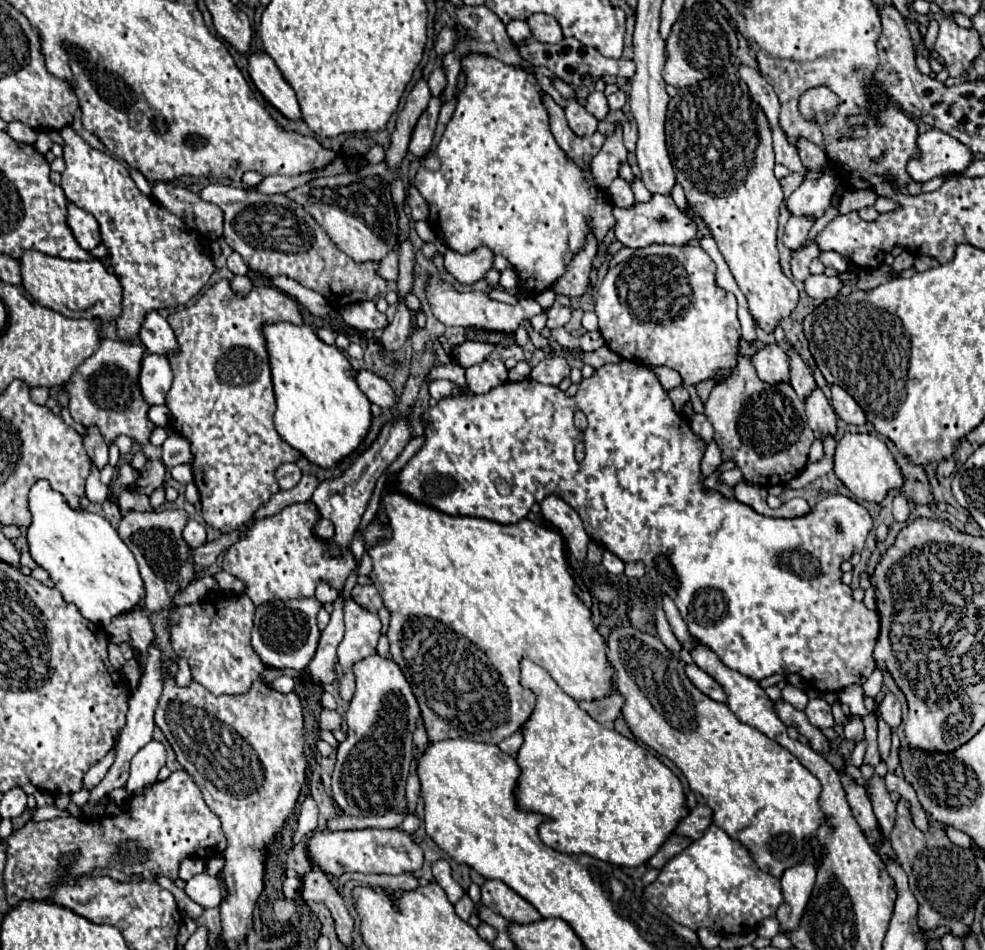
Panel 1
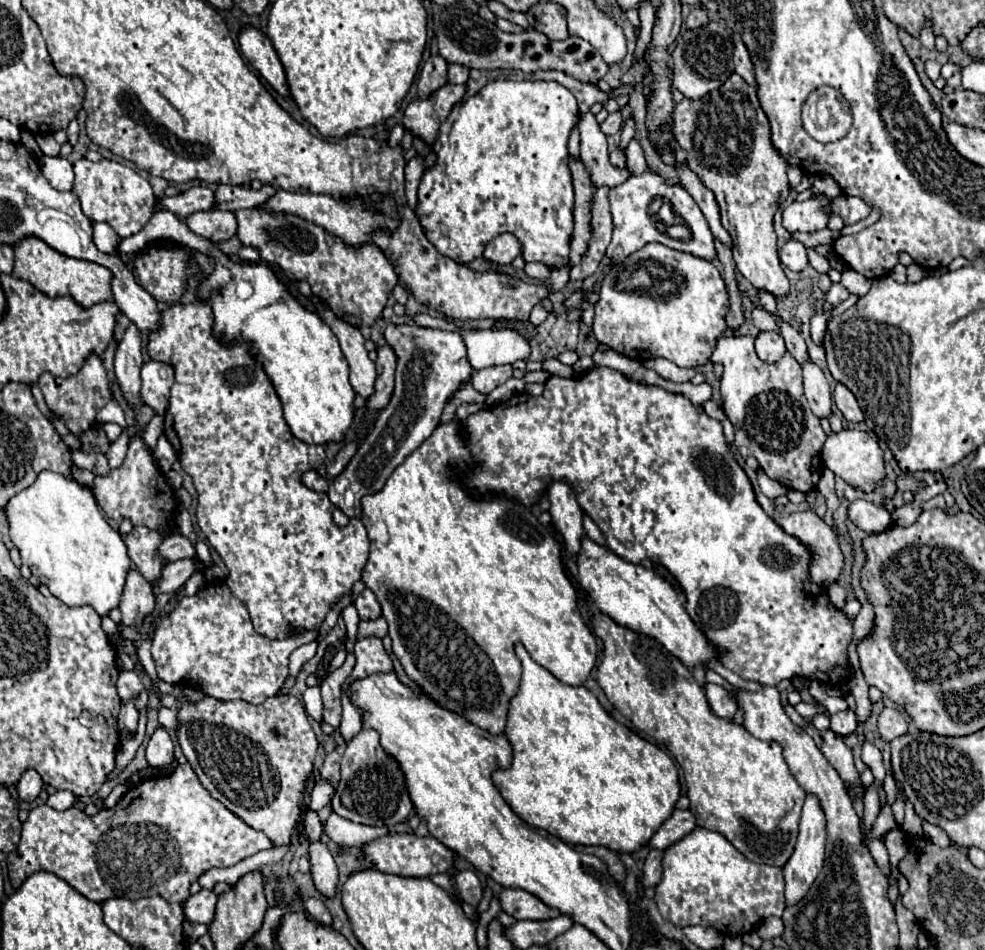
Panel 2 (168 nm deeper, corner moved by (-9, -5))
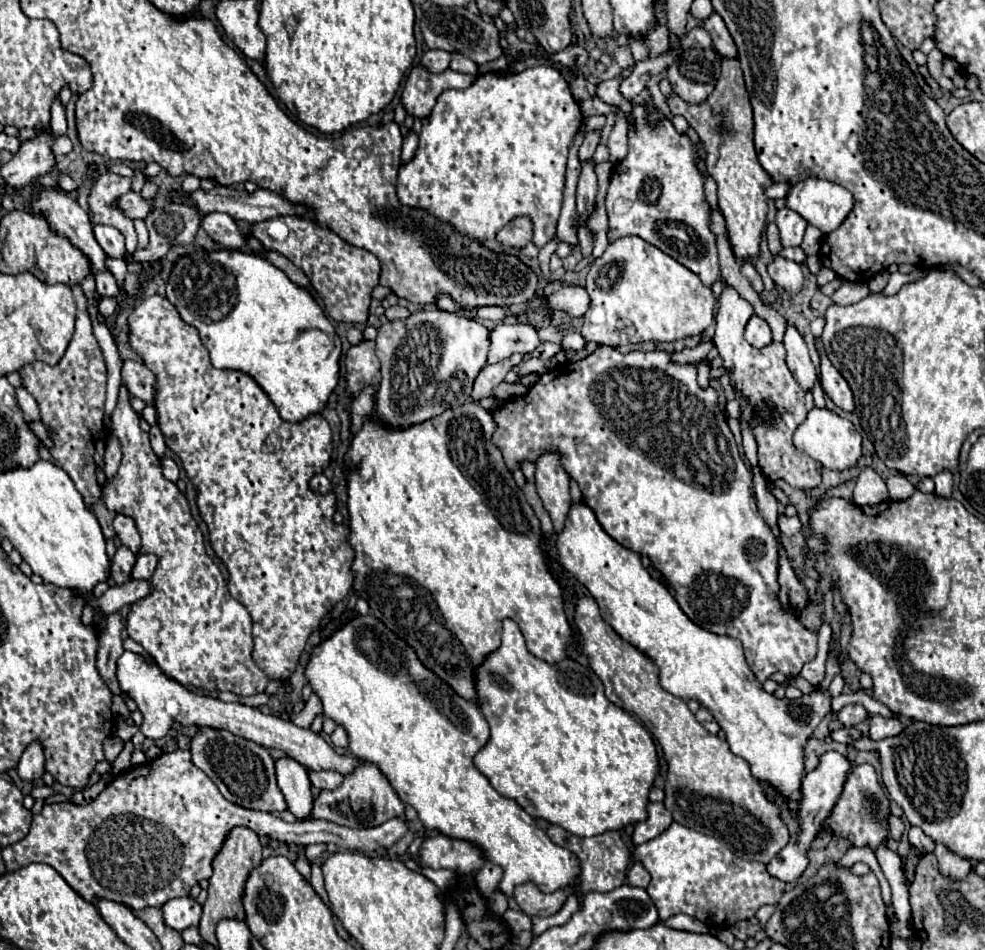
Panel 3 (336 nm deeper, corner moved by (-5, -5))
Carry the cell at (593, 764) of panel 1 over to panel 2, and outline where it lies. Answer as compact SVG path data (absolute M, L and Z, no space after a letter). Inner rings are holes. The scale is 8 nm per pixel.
M516 644L514 652L516 652L518 660L522 662L522 678L520 678L520 686L518 686L516 696L512 696L512 700L508 702L508 724L506 724L506 730L504 730L504 734L506 734L510 746L512 746L512 764L506 770L498 768L496 772L492 772L492 780L494 780L496 788L500 790L504 800L510 804L510 808L526 824L530 824L534 828L542 828L542 830L550 832L552 836L558 836L560 840L564 840L568 844L600 844L600 846L606 846L606 848L616 850L616 852L634 852L634 850L638 850L640 846L644 846L652 838L652 834L660 828L660 824L672 814L674 804L676 804L676 800L680 796L678 770L674 766L674 760L662 748L658 748L656 744L644 740L642 736L632 732L628 726L614 720L602 708L598 698L586 686L568 686L568 684L560 682L554 674L550 674L540 664L536 664L522 644Z

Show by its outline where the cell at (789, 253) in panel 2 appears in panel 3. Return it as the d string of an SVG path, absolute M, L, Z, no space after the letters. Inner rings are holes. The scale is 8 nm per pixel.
M776 256L774 262L768 266L770 276L776 284L786 288L788 292L796 294L802 288L802 268L794 260L786 260L782 256Z

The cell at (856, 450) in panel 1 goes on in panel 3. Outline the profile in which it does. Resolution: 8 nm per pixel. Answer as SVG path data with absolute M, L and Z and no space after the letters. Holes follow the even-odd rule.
M814 408L808 412L806 422L796 430L794 444L796 444L796 448L800 448L808 456L812 456L816 462L820 462L828 470L840 470L840 472L850 470L854 466L858 466L858 462L862 458L862 436L856 432L856 428L852 426L850 420L830 412L828 408L824 408L824 410Z

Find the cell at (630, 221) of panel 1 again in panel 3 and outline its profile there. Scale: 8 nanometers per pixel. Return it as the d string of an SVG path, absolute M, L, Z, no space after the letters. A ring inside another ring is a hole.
M636 104L634 106L634 118L636 118L636 130L628 132L628 156L620 164L614 166L610 176L610 186L606 194L606 214L608 214L608 242L614 242L624 236L638 236L686 268L690 268L694 274L700 276L700 280L708 286L712 286L720 278L718 268L718 252L716 252L716 240L714 234L708 228L708 206L704 196L704 176L698 172L694 164L694 156L700 154L704 158L702 144L692 146L688 136L682 136L674 130L670 120L660 122L658 126L646 124L646 110Z

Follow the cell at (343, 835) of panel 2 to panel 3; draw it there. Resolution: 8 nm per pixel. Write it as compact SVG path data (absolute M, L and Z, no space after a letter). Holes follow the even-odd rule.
M176 750L158 756L150 764L132 766L124 774L120 774L112 784L108 784L96 800L86 806L78 804L46 804L40 814L32 816L30 832L24 840L2 850L2 858L8 872L16 872L32 862L42 862L52 866L84 900L96 904L98 900L114 900L118 904L126 904L128 908L142 910L146 906L164 906L168 900L178 896L188 896L190 888L200 880L208 880L212 876L212 862L218 856L224 840L232 832L232 828L250 828L260 838L272 838L284 844L336 844L342 850L374 854L384 848L396 844L406 832L406 822L392 818L376 828L354 830L348 826L340 826L328 820L304 820L288 824L266 812L252 812L240 808L224 796L220 790L200 772L192 760L188 750Z

